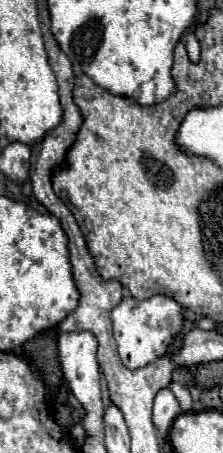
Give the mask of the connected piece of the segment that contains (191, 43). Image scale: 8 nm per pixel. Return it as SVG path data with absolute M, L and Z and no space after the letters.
M194 33L186 35L186 51L188 51L188 57L192 63L200 61L200 45L198 45L198 39L194 37Z

